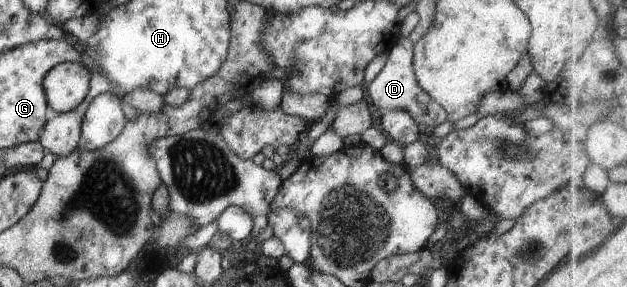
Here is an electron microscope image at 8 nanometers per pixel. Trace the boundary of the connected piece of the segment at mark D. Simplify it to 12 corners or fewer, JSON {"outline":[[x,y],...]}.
{"outline":[[399,37],[369,83],[371,103],[419,127],[447,112],[417,83],[414,43]]}

